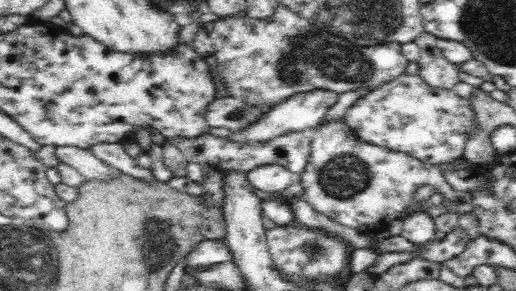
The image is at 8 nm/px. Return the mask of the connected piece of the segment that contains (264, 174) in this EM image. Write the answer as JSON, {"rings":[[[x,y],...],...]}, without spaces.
{"rings":[[[278,165],[259,166],[247,174],[247,182],[263,192],[287,191],[295,178],[289,170]]]}

